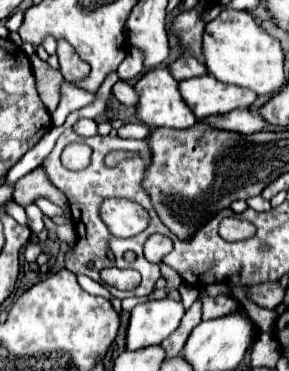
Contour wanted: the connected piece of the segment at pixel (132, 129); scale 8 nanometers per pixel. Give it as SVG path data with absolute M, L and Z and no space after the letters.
M125 124L123 128L119 128L117 132L121 138L131 138L143 140L149 134L149 128L145 124Z

